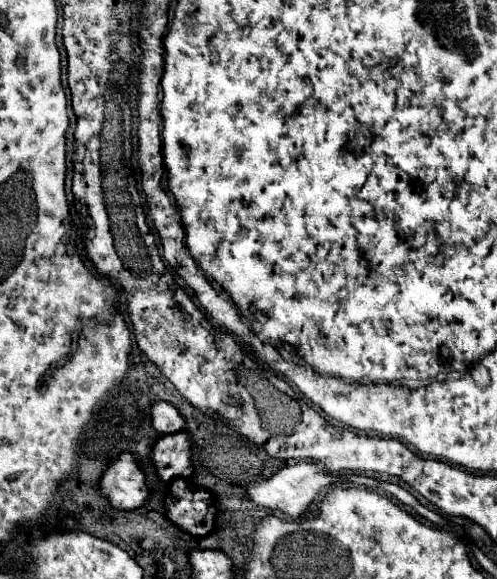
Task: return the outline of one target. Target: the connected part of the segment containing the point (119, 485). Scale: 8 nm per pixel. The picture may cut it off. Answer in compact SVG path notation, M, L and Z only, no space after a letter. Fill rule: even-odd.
M122 453L118 461L110 463L100 487L116 509L138 509L150 499L142 465L134 453Z

